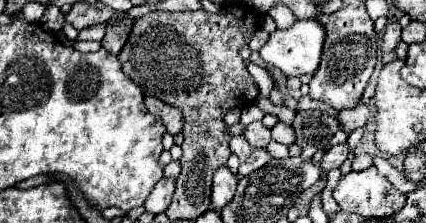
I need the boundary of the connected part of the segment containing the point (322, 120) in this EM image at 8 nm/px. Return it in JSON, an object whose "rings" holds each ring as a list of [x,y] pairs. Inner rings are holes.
{"rings":[[[298,111],[296,113],[296,121],[294,121],[294,129],[298,133],[298,139],[296,139],[296,145],[302,149],[300,157],[302,159],[312,159],[318,151],[324,151],[330,143],[330,137],[340,129],[338,127],[338,121],[334,117],[328,117],[328,115],[320,115],[320,111]]]}

